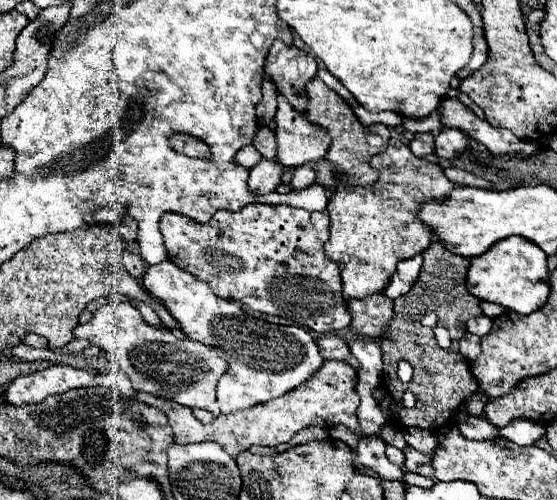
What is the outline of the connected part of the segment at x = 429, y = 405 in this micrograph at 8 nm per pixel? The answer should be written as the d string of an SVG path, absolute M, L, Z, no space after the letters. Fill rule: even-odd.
M433 241L429 249L423 253L423 267L417 283L409 293L403 297L395 299L395 317L389 325L389 337L381 341L381 351L383 351L383 387L401 401L403 393L409 389L415 393L415 407L405 409L401 407L399 411L399 423L401 427L419 427L427 431L435 431L451 423L451 411L457 409L463 399L469 397L469 393L477 391L477 381L471 375L469 361L459 353L457 341L465 333L465 325L471 317L483 315L481 311L481 301L479 297L473 297L467 291L465 277L469 269L469 259L459 257L455 253L449 253L441 241ZM427 311L435 311L439 321L437 325L445 327L451 335L451 345L449 349L437 347L437 339L431 327L421 327L419 317ZM399 361L409 361L413 365L413 379L409 383L401 383L397 379L397 363Z

